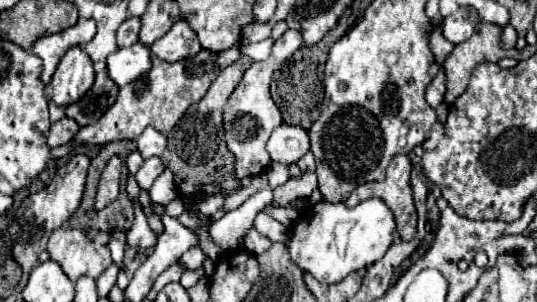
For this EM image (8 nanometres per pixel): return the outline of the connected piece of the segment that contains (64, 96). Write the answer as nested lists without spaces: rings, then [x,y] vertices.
[[[75,46],[67,50],[67,54],[61,58],[47,86],[47,94],[57,106],[67,108],[91,90],[93,80],[95,70],[91,58],[79,46]]]

